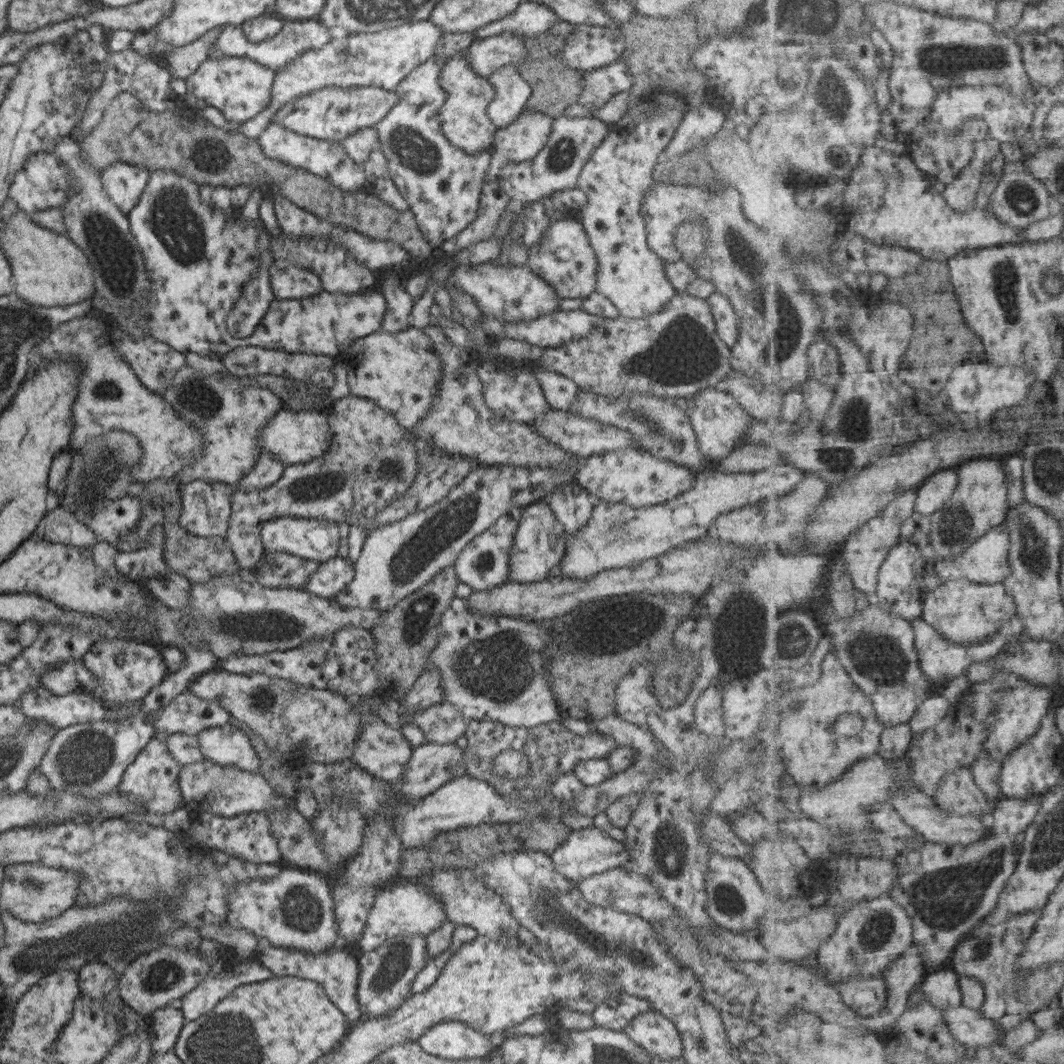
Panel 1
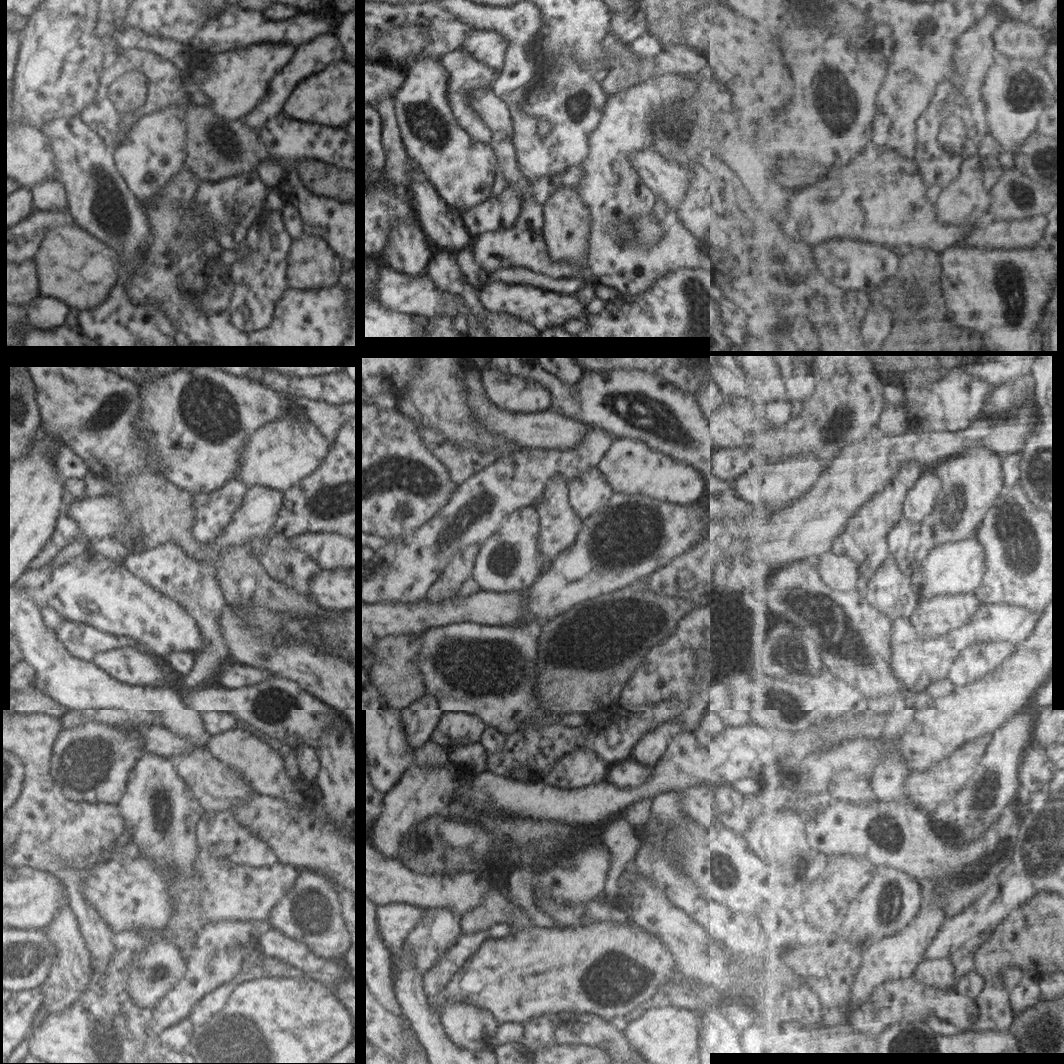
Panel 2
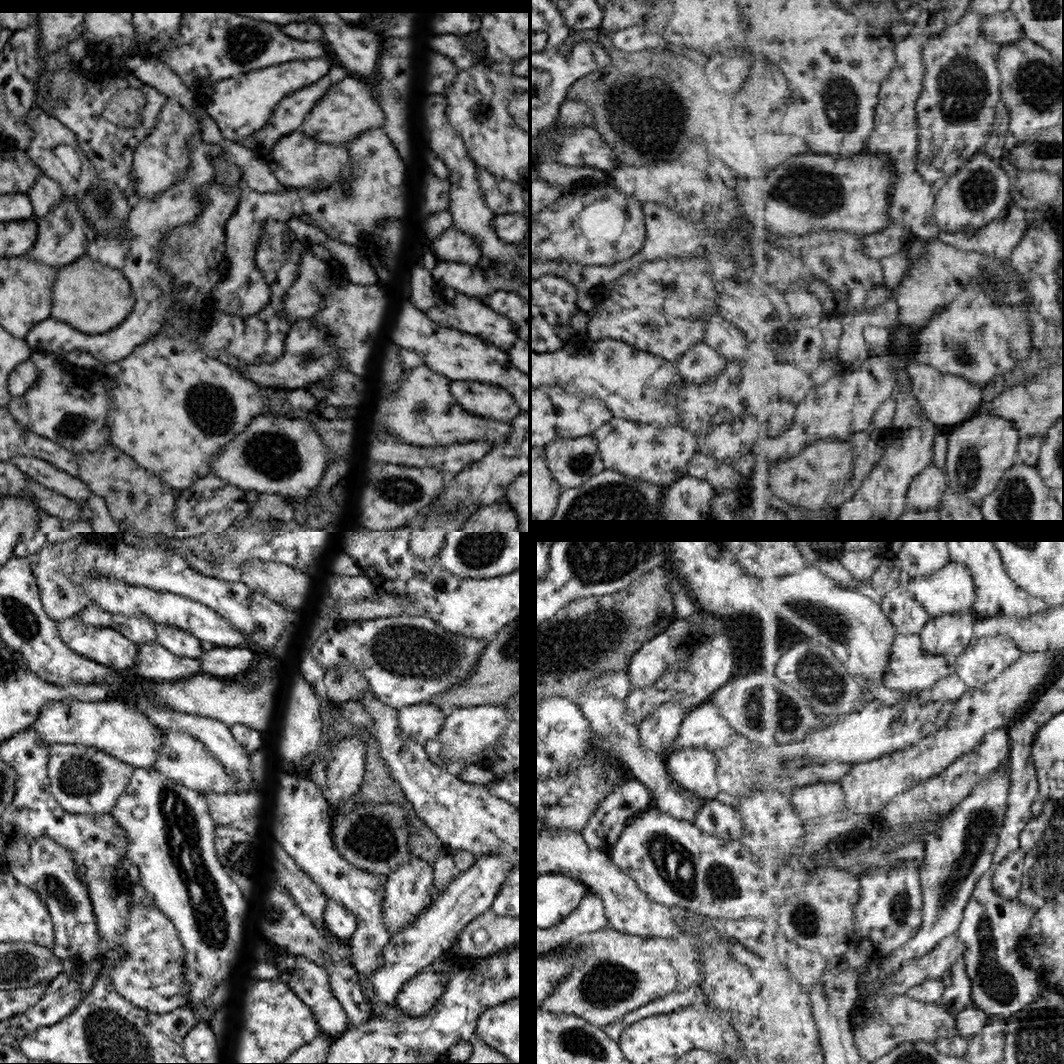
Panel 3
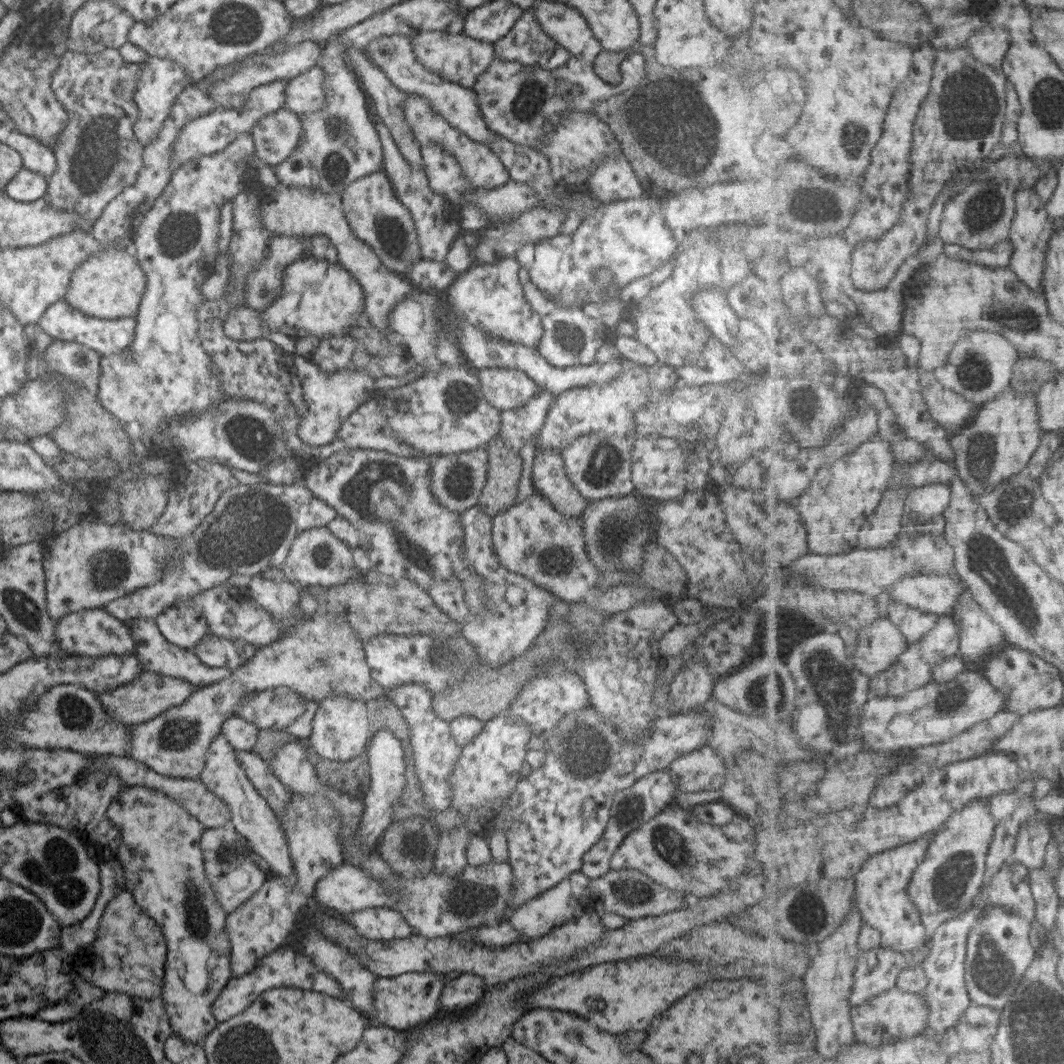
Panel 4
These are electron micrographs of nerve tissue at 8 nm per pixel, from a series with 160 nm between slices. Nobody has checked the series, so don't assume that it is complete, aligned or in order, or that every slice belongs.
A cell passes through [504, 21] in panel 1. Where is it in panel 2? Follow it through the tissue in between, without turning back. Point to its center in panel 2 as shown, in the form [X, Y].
[518, 24]

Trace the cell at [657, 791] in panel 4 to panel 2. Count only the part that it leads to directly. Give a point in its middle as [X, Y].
[624, 774]

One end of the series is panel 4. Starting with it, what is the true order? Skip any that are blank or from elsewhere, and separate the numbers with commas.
4, 3, 2, 1

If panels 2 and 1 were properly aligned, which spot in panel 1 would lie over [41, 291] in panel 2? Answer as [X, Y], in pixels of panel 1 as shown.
[34, 300]

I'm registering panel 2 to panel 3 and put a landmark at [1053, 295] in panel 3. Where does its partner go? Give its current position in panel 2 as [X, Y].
[1051, 304]

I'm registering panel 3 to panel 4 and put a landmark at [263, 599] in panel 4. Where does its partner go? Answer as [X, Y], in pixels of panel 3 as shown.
[276, 603]

